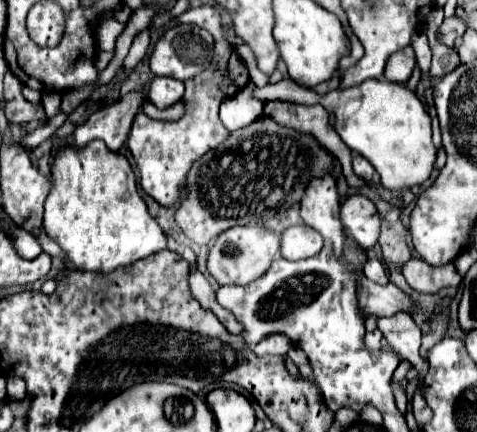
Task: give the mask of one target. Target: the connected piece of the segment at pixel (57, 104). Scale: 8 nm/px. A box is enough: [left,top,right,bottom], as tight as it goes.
[41,91,61,119]

